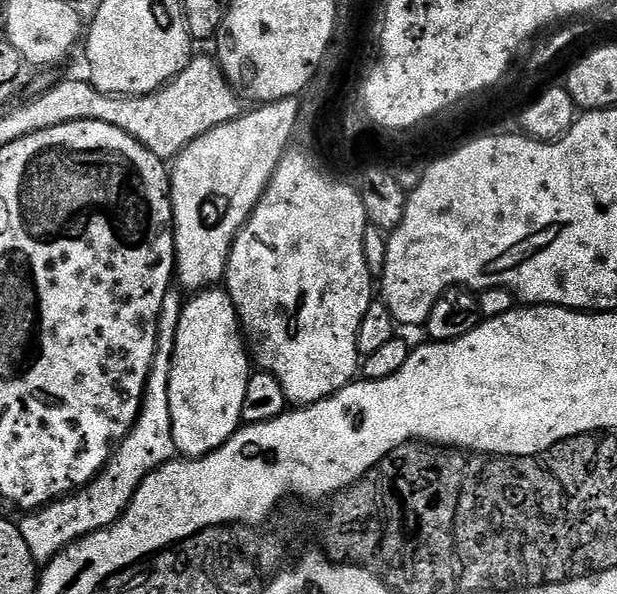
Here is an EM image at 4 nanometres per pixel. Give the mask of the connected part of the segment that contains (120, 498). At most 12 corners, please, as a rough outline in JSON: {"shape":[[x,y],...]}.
{"shape":[[184,291],[161,300],[131,430],[86,486],[18,519],[36,567],[118,522],[176,457],[169,372]]}

